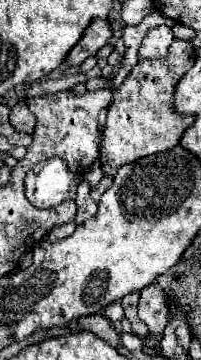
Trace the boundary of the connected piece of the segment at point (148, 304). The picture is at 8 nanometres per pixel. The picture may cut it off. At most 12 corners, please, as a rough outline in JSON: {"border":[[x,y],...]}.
{"border":[[145,287],[139,299],[139,319],[155,341],[167,325],[165,293]]}

